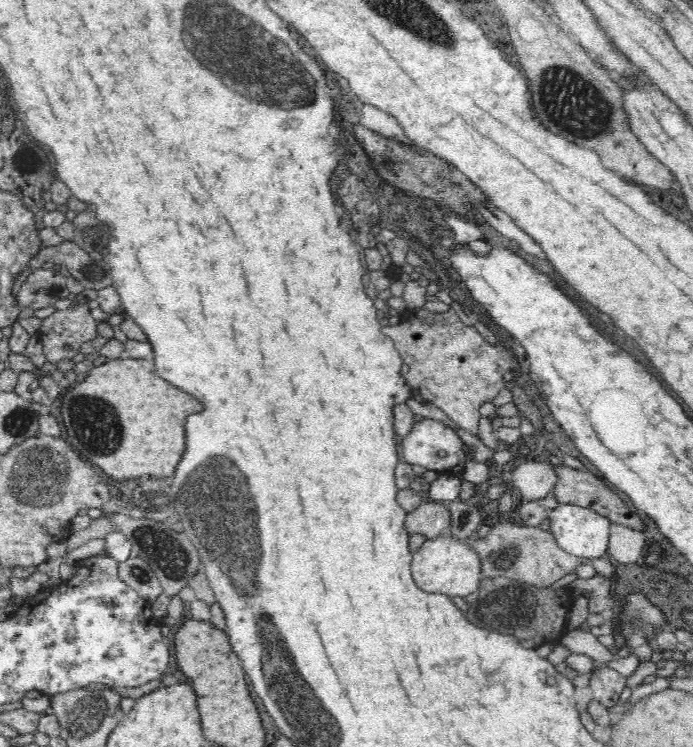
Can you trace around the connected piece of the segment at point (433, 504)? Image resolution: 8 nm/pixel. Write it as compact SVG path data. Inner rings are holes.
M431 498L418 502L416 508L408 512L405 523L410 533L420 533L432 538L434 534L441 534L450 529L452 522L451 510L446 502Z

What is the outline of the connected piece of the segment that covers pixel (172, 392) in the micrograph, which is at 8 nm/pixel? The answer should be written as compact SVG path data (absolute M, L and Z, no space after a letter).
M116 357L94 366L80 382L62 389L57 422L63 440L103 477L131 480L148 474L162 479L172 474L180 450L184 450L184 414L192 414L192 410L200 410L200 402L158 376L152 359Z

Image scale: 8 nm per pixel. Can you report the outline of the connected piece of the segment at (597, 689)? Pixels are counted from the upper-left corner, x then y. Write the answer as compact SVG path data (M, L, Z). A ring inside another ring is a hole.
M596 666L588 680L588 688L592 690L593 698L608 709L619 703L620 693L625 686L626 678L605 666Z

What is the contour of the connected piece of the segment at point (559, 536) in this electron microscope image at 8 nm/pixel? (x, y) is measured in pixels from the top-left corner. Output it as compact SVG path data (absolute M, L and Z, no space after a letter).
M558 502L556 508L546 510L546 513L551 533L566 552L576 556L587 556L592 560L594 556L602 556L608 551L609 520L591 507L580 506L574 502Z

